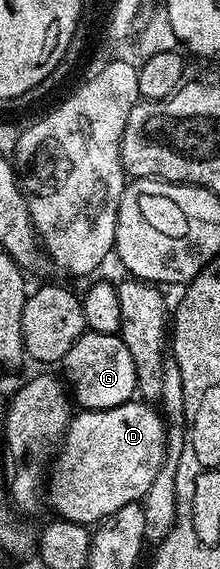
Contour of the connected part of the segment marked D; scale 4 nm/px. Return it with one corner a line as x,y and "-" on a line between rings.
131,398
127,404
115,408
91,408
71,415
70,425
62,437
60,447
48,472
48,504
55,508
64,520
87,526
107,520
120,506
137,504
148,494
148,486
160,470
160,462
166,453
166,422
153,403

